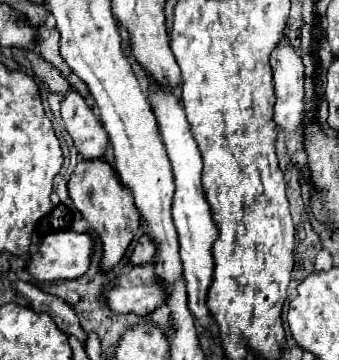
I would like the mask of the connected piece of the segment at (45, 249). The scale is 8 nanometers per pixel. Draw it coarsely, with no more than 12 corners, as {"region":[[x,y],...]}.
{"region":[[46,233],[26,270],[38,282],[76,280],[92,238]]}

